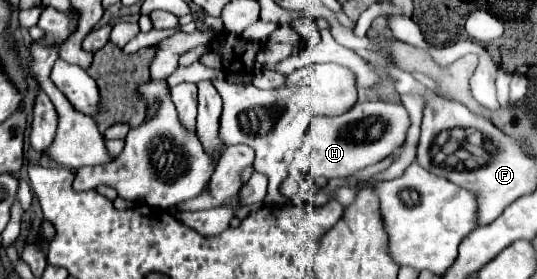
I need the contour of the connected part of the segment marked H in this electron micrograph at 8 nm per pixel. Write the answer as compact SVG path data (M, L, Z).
M365 101L365 103L355 103L347 113L339 117L313 117L307 133L301 133L293 141L287 141L287 151L285 151L285 165L287 165L287 175L291 161L295 161L295 167L301 173L313 179L314 183L324 187L335 177L347 177L353 175L373 163L383 161L389 157L403 141L409 129L409 115L401 103L391 103L391 101Z

